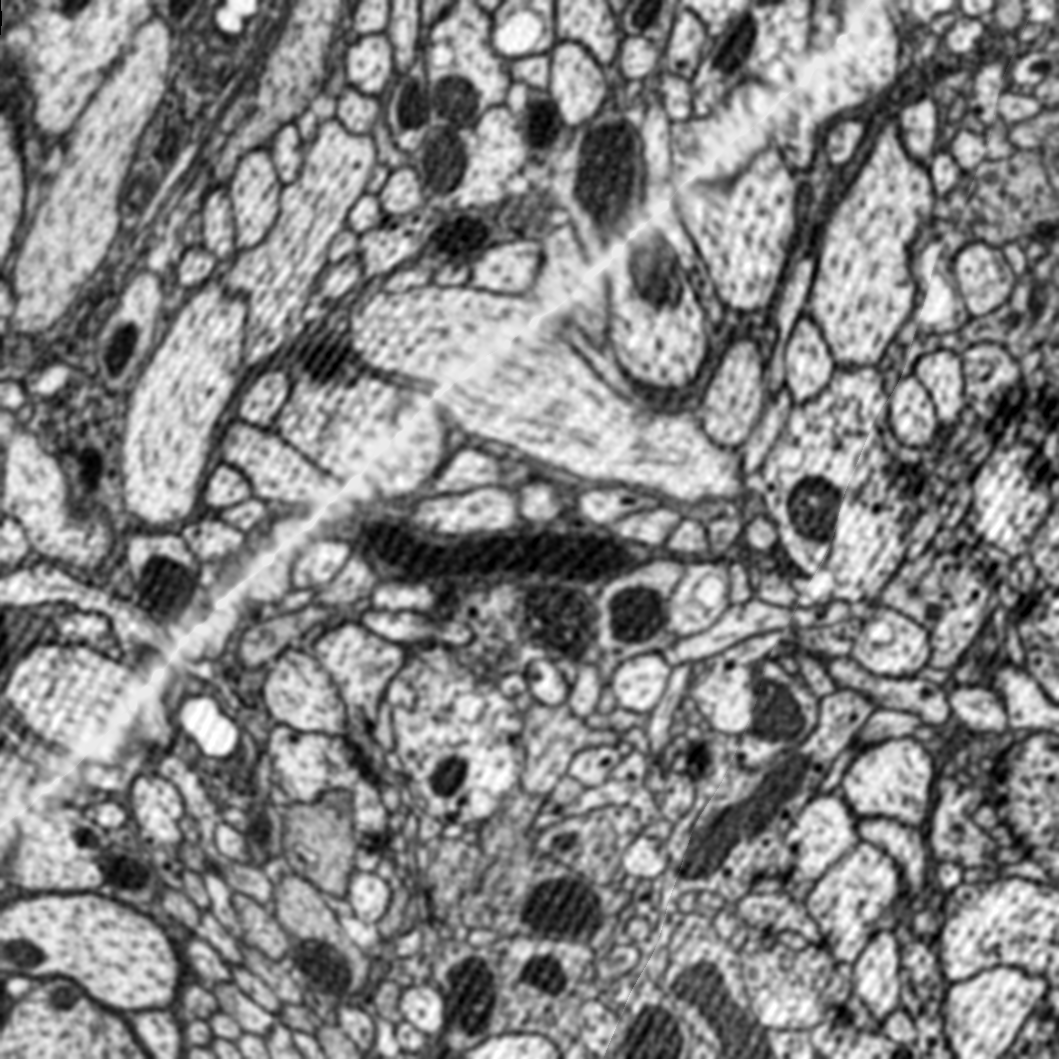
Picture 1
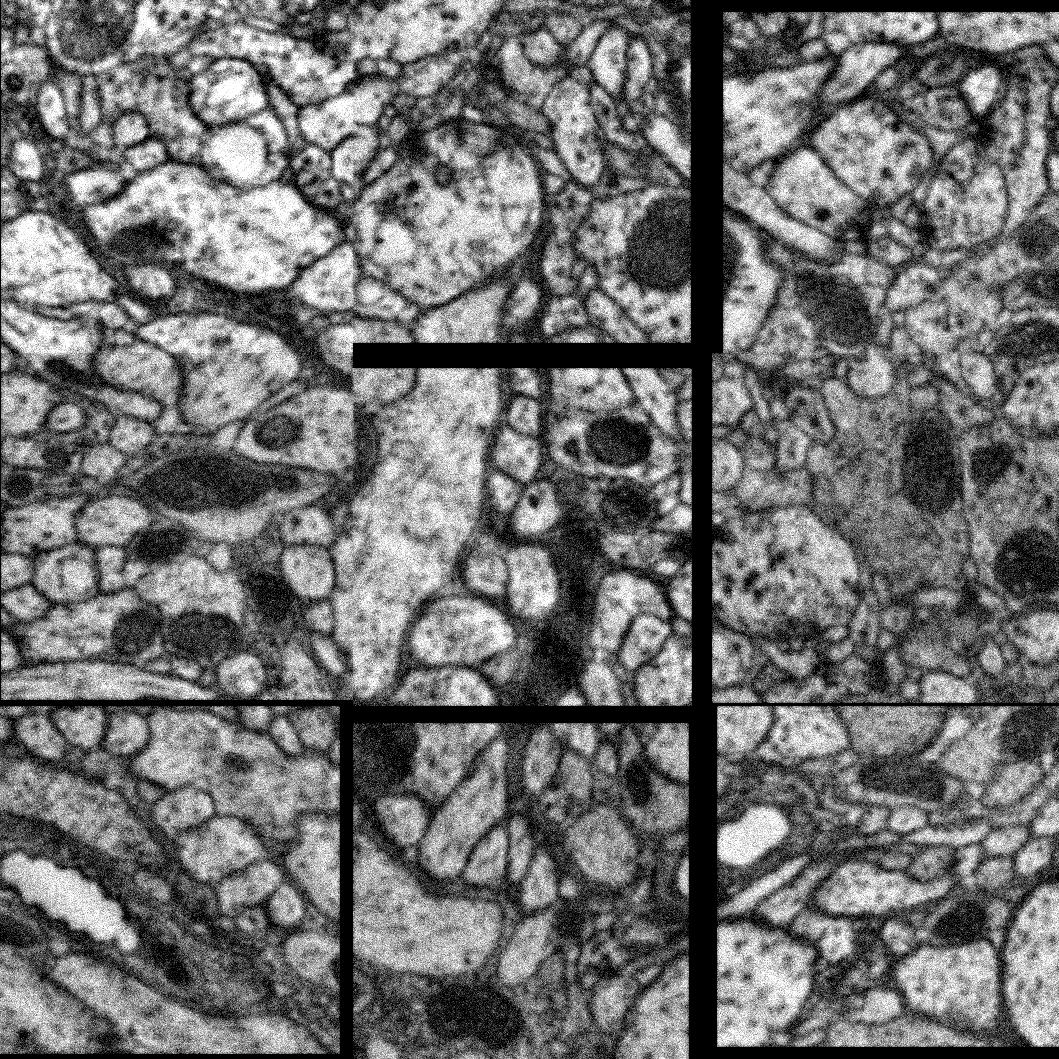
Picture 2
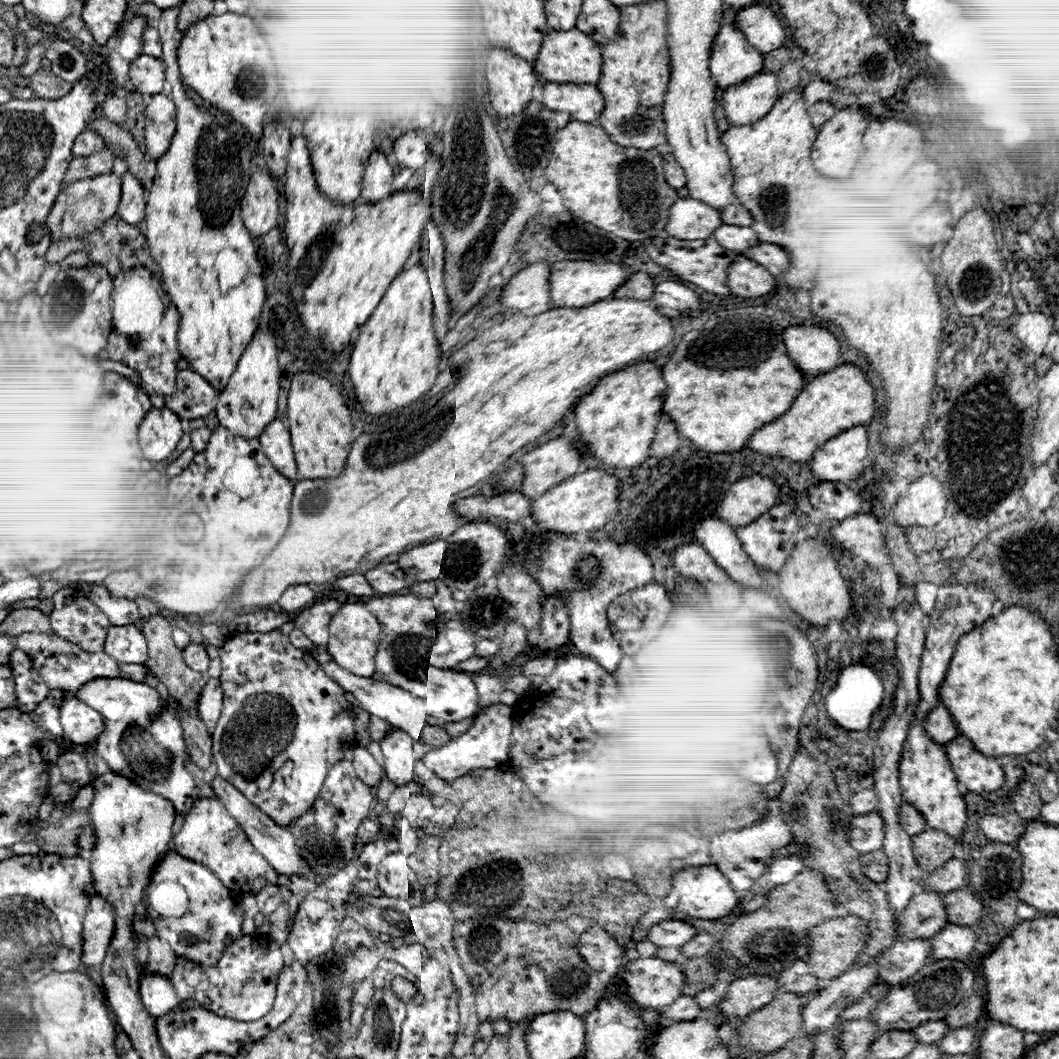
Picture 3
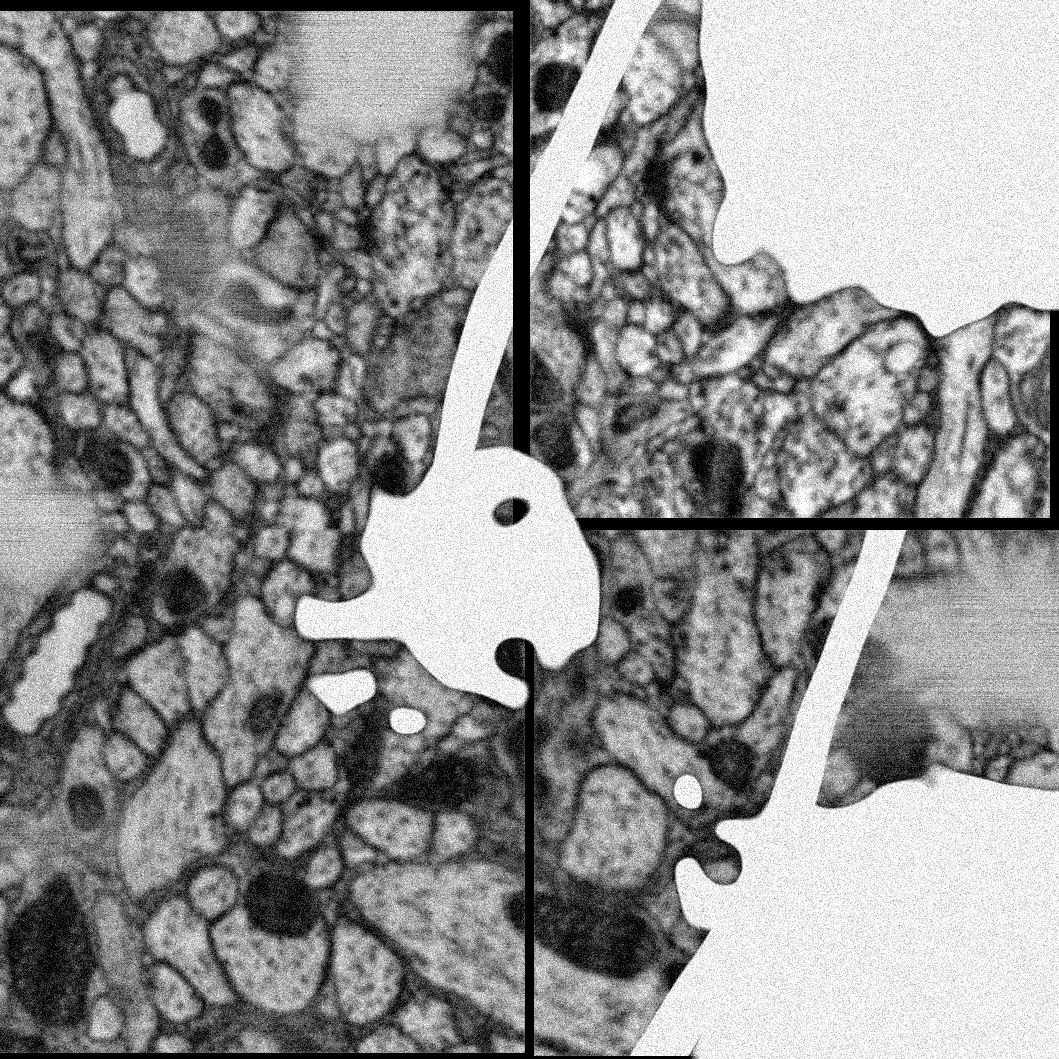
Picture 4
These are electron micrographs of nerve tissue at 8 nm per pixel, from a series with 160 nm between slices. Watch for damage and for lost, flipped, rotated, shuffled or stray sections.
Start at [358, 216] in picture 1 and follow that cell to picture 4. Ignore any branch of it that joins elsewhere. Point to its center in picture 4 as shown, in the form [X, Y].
[274, 790]

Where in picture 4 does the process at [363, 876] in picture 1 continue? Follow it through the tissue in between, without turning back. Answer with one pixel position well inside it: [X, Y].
[310, 366]

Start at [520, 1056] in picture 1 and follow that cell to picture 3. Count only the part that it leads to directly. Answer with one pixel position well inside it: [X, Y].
[554, 1038]

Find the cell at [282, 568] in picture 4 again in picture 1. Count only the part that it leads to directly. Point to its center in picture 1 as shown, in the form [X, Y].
[359, 114]

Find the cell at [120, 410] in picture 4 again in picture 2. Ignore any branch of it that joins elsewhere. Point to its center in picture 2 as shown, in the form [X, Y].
[1051, 820]

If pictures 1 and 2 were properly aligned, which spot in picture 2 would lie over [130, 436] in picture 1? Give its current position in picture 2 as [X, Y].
[434, 969]

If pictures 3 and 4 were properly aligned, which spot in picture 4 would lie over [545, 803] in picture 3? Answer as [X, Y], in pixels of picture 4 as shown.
[451, 289]

